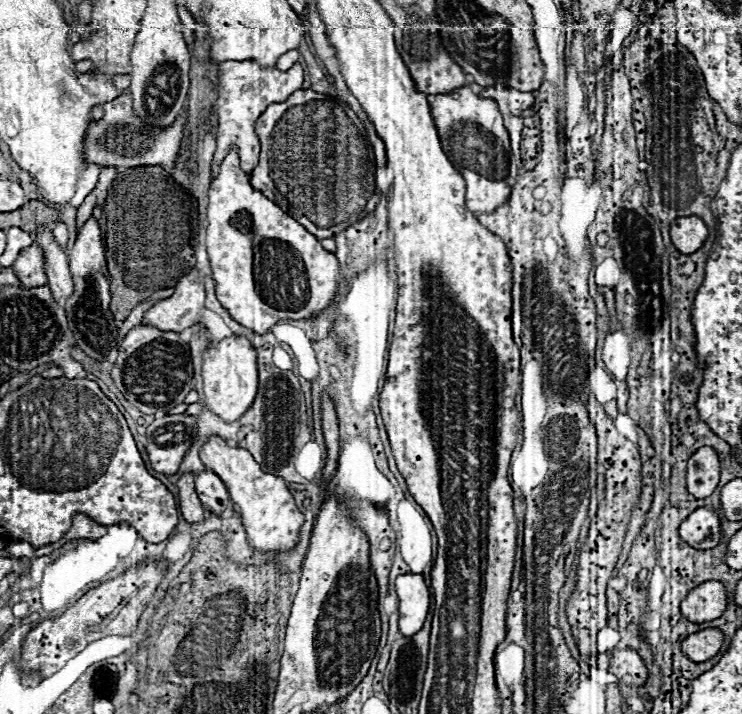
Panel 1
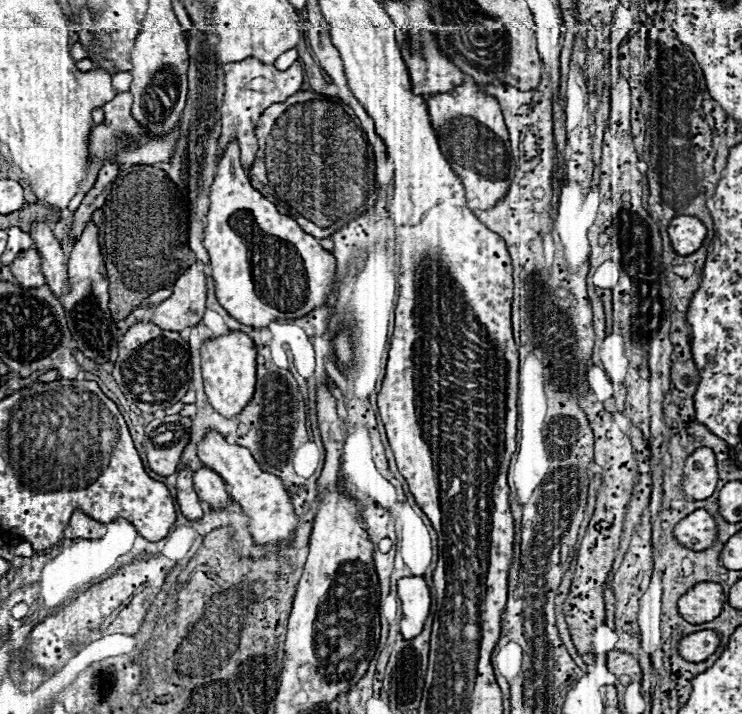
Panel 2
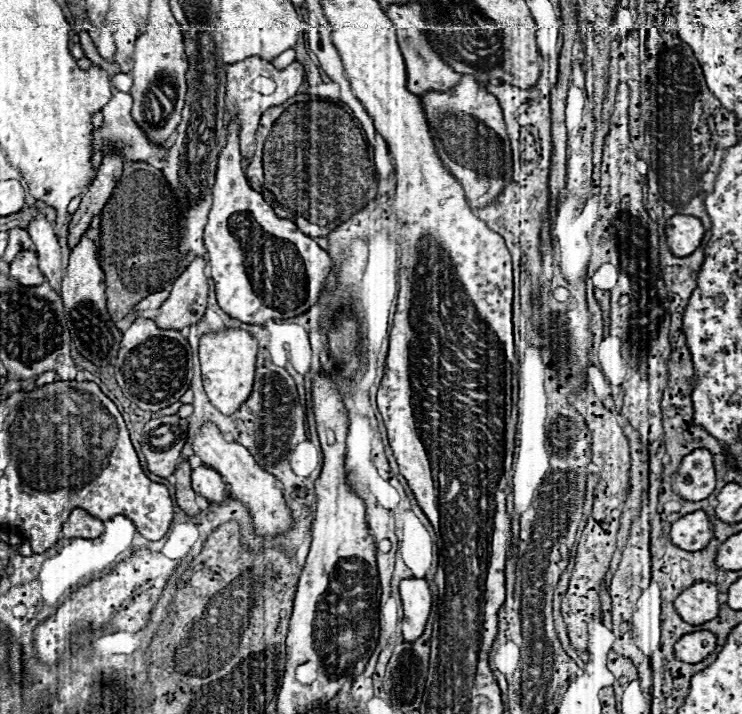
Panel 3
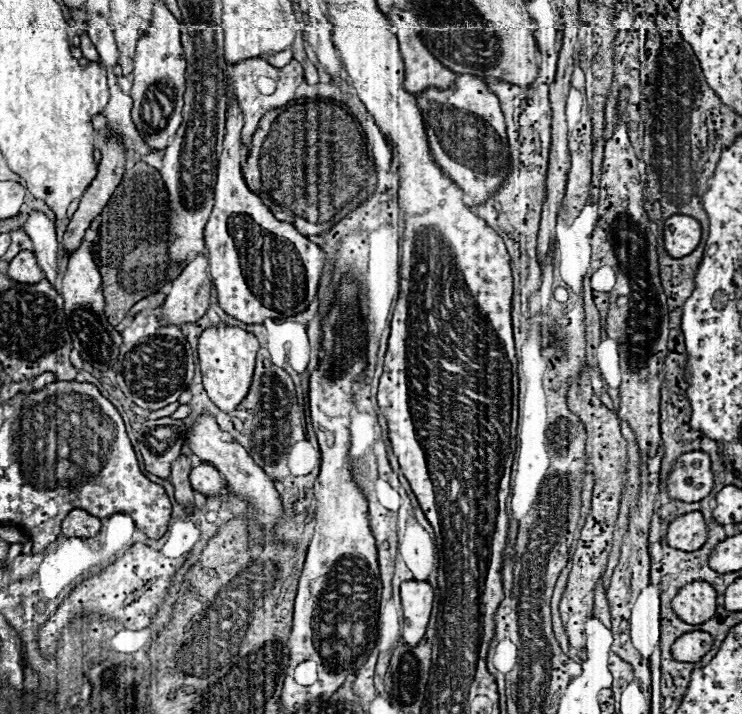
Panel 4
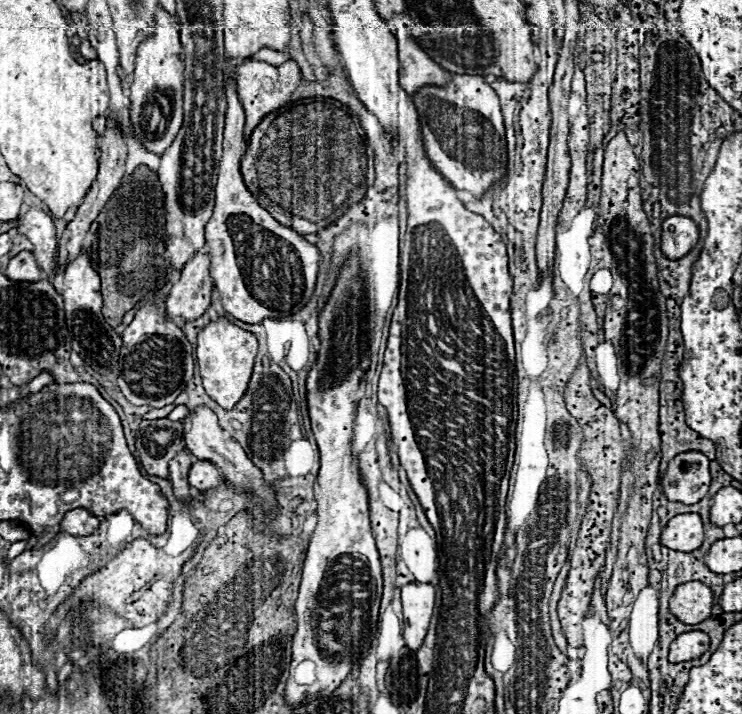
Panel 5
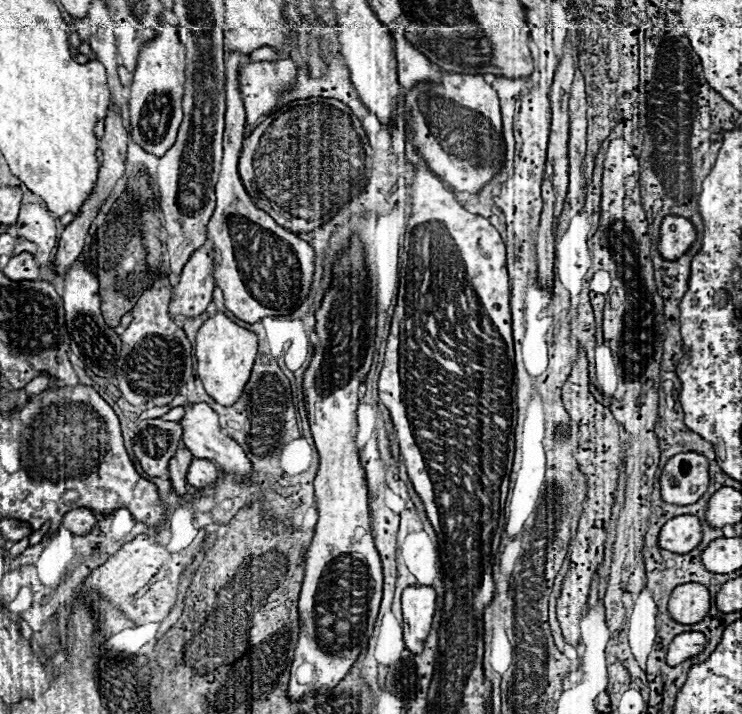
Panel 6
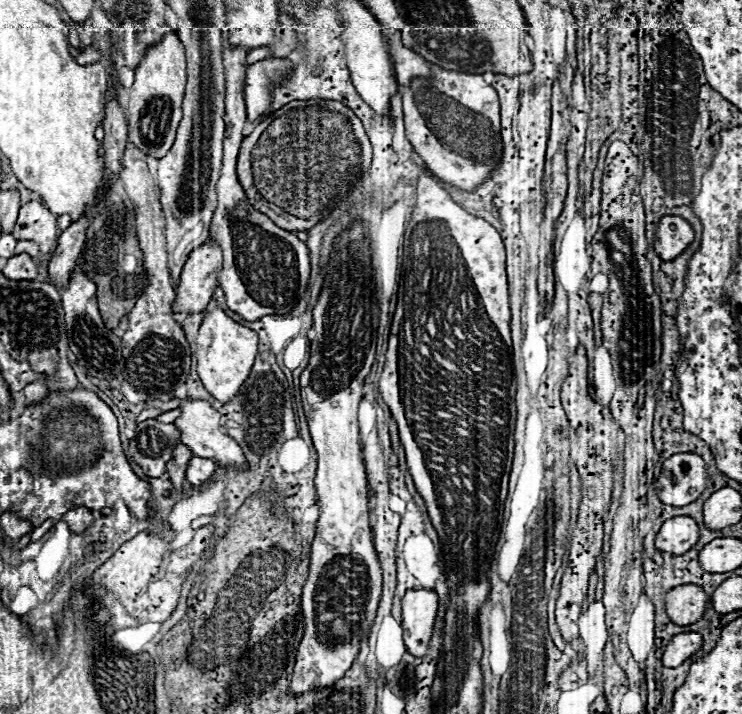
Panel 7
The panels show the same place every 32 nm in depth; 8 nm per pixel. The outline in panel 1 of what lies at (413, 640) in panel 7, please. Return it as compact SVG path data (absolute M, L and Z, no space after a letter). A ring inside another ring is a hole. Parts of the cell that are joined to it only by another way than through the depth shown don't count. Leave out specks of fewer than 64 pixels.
M406 574L396 578L396 594L400 600L400 632L412 638L420 632L430 608L428 586L422 576Z

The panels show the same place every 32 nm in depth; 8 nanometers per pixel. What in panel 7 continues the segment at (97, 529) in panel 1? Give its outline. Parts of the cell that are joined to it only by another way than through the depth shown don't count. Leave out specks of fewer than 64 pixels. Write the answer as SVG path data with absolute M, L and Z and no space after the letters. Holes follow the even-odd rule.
M79 506L66 512L63 519L72 532L80 533L90 526L94 516L92 516L90 508Z

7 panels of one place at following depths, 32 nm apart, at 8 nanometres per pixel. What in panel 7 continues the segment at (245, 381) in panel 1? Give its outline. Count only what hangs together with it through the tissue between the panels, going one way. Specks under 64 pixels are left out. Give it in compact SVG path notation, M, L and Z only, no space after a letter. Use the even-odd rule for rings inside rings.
M214 308L214 310L206 310L196 344L198 344L198 348L196 348L198 374L200 374L206 390L216 400L226 404L228 400L232 400L232 396L236 396L240 384L250 374L250 368L252 368L256 352L258 352L258 336L254 330L228 318L222 308Z

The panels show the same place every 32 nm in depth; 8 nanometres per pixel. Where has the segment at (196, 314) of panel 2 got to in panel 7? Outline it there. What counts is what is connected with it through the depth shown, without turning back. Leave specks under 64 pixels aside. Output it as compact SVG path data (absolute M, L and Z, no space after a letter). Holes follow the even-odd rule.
M206 242L194 248L184 264L180 284L176 288L174 312L204 312L216 286L218 272L222 270L222 250L216 242Z

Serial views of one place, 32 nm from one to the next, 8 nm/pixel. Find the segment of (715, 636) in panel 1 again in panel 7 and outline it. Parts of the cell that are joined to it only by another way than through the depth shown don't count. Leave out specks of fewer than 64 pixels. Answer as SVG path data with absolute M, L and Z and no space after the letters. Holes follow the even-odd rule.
M682 632L682 634L676 634L668 646L664 648L664 654L662 654L662 664L666 668L676 668L680 666L686 658L690 658L690 654L694 654L696 650L700 650L702 646L702 636L696 634L696 632Z

